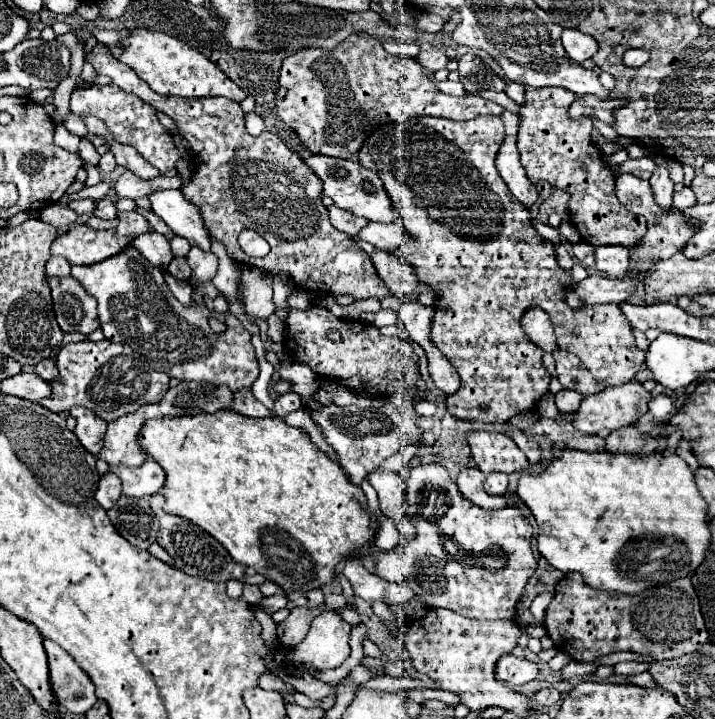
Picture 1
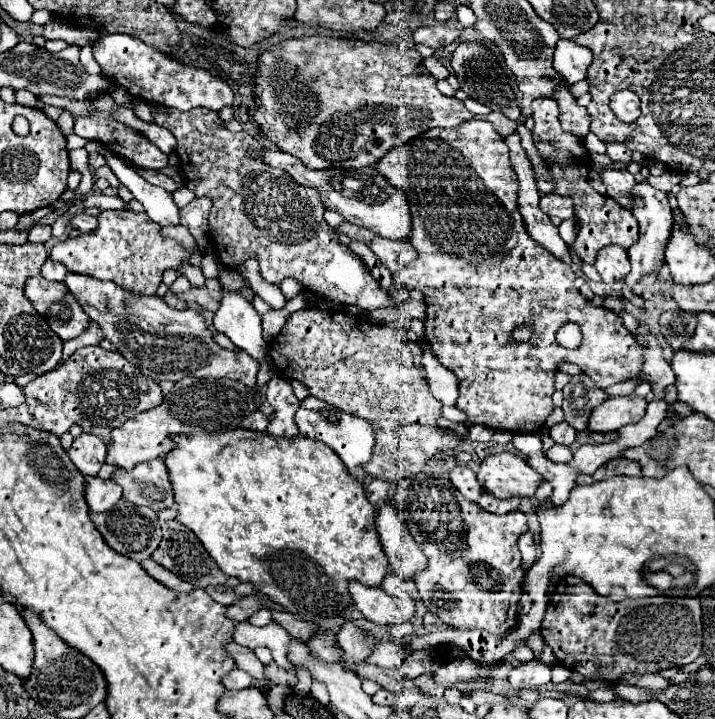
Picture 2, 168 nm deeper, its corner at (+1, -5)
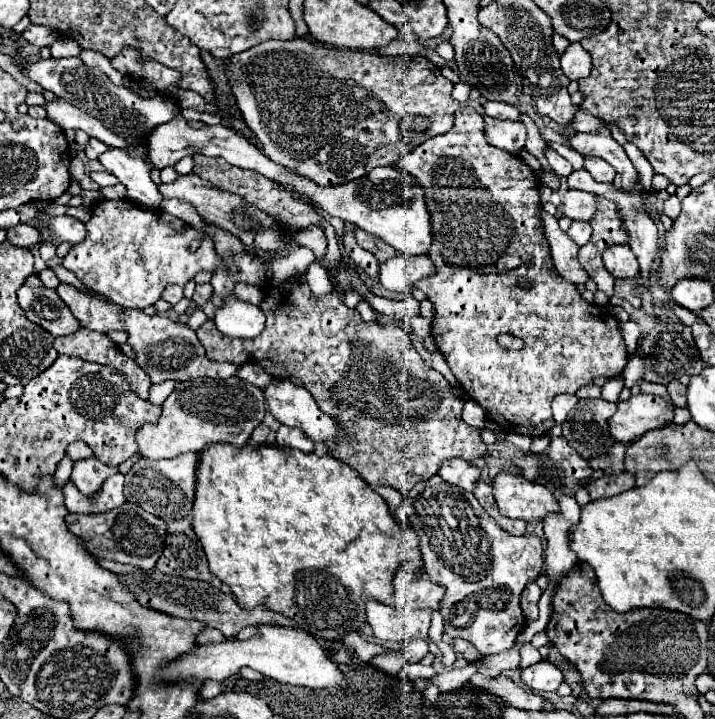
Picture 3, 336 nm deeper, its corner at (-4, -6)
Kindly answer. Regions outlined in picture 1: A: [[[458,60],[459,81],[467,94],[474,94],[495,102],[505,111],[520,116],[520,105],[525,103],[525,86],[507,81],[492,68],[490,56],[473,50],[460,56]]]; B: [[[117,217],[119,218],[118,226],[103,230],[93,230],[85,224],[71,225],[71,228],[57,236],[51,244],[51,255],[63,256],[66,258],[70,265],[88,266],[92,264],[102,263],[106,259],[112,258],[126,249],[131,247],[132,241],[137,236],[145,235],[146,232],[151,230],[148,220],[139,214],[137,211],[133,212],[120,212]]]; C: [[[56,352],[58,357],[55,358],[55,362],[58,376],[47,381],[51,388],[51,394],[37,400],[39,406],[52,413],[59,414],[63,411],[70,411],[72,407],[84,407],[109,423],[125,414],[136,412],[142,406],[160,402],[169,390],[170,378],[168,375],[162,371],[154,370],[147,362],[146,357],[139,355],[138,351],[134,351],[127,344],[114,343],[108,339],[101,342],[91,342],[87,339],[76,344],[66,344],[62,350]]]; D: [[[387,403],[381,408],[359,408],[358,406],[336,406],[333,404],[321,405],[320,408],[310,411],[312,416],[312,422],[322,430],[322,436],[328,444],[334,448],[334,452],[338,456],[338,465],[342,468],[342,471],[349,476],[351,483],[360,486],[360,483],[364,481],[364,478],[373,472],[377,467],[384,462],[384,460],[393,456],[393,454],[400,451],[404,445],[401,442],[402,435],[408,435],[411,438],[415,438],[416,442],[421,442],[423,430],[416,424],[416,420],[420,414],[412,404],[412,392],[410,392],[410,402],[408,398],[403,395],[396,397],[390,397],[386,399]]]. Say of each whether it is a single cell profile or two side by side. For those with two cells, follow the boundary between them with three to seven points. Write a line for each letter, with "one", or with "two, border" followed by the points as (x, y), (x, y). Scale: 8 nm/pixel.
A: two, border (507, 81), (506, 93), (519, 105)
B: one
C: one
D: one

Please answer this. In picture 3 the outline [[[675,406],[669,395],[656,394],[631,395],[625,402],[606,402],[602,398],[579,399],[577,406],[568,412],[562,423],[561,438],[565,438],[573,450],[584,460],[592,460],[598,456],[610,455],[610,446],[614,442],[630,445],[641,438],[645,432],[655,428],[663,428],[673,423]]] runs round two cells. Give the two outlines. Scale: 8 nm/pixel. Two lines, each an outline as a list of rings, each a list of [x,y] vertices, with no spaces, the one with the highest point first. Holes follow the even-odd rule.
[[[646,393],[631,395],[625,402],[617,402],[616,412],[609,418],[609,429],[616,441],[630,445],[645,432],[672,424],[675,418],[674,410],[675,406],[669,395],[665,397]]]
[[[602,398],[579,399],[561,425],[561,438],[565,438],[584,460],[610,455],[610,446],[616,440],[609,429],[609,418],[616,409],[617,403]]]

